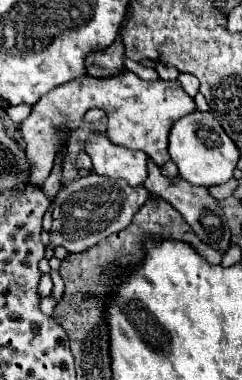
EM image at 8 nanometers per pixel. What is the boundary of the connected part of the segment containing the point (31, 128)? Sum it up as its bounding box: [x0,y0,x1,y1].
[20,69,196,187]

